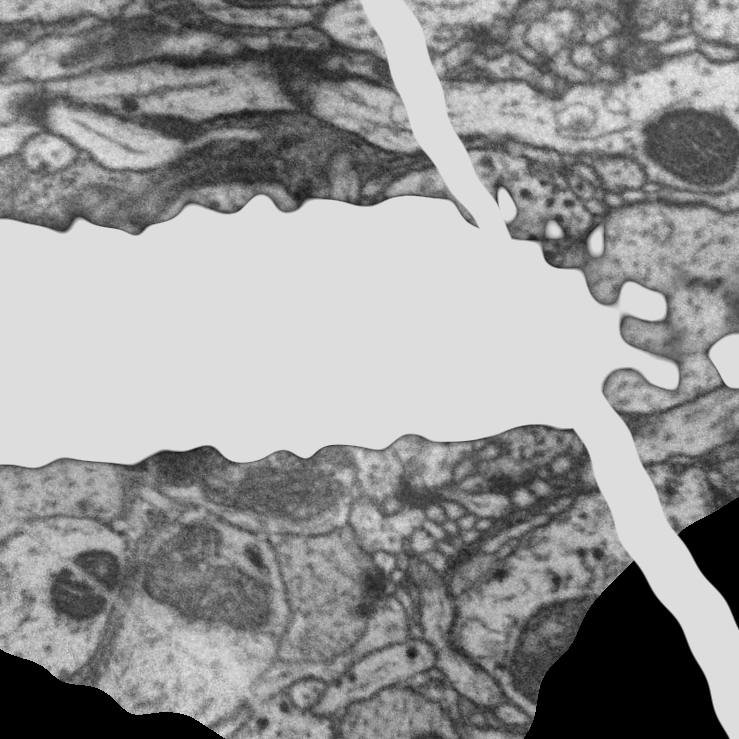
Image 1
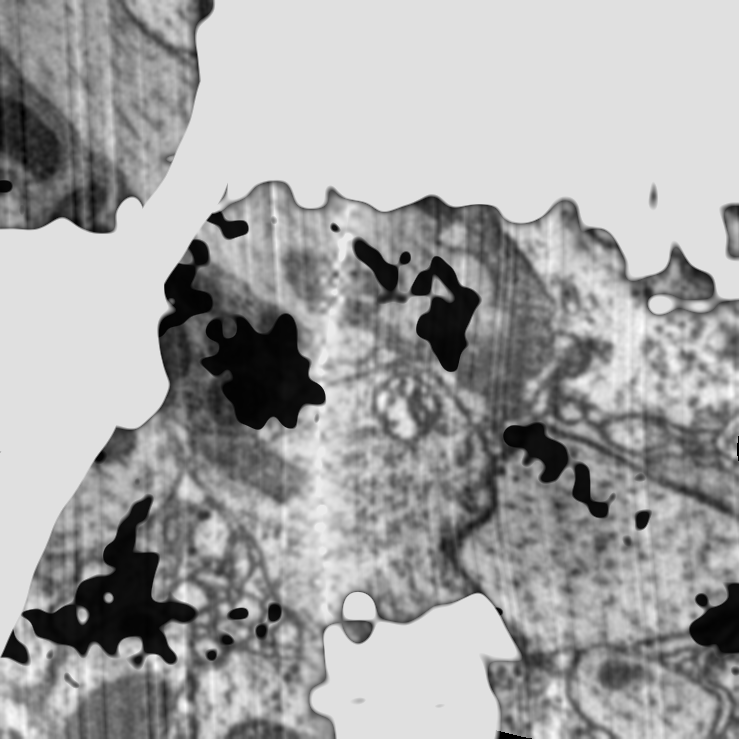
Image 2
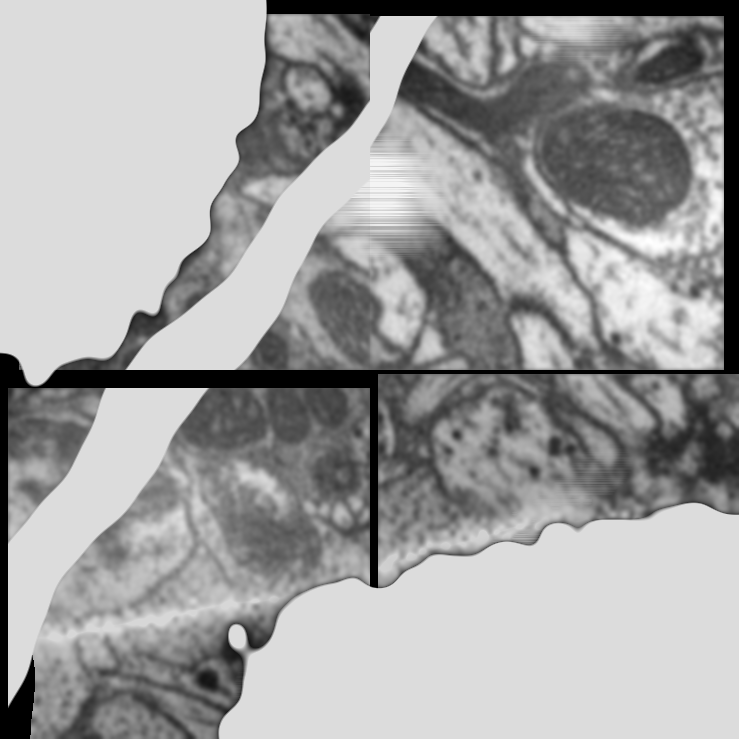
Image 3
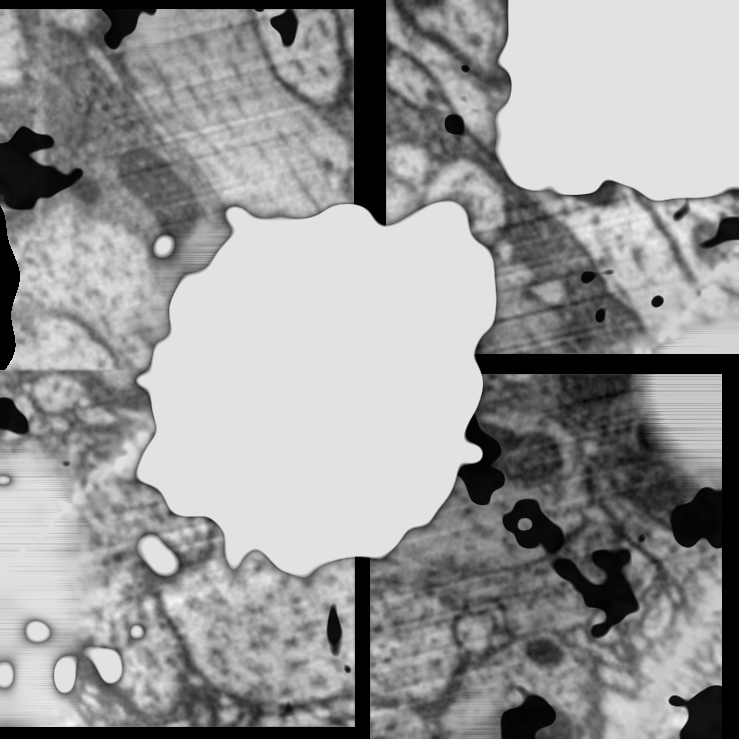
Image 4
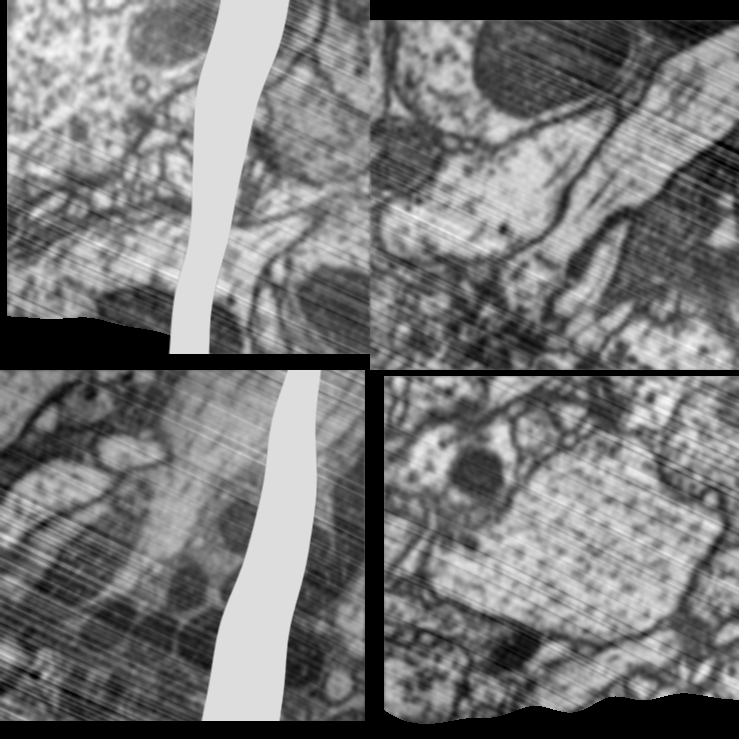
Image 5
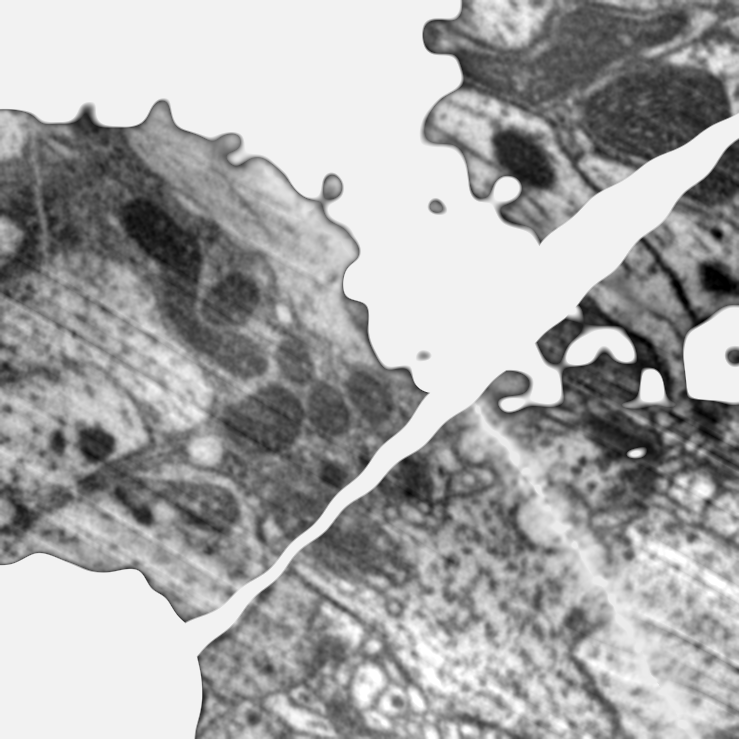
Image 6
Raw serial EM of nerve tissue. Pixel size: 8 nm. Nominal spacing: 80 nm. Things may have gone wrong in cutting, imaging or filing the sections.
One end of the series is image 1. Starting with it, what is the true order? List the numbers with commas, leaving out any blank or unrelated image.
1, 3, 5, 6, 4, 2

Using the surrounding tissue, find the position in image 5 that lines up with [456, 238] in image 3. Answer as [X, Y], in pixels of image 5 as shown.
[718, 131]

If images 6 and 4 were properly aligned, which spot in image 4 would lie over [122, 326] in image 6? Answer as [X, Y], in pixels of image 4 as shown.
[104, 273]

